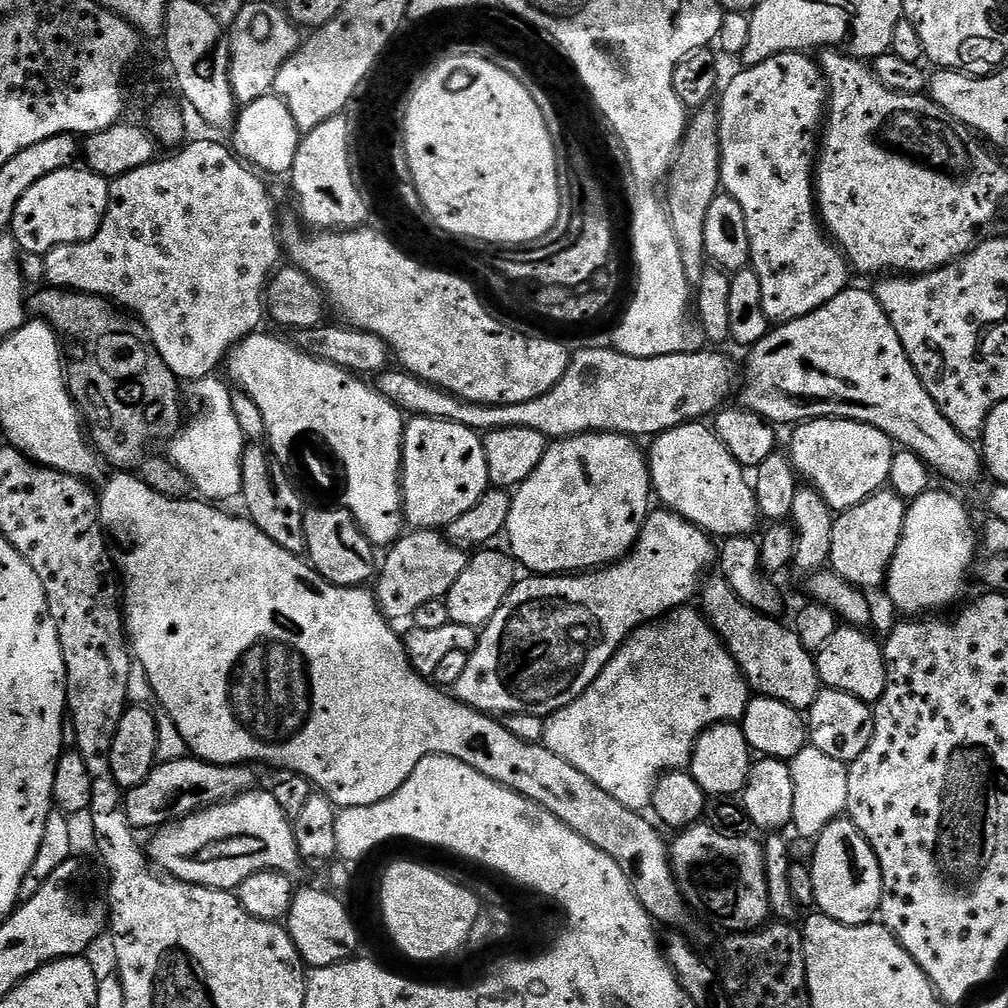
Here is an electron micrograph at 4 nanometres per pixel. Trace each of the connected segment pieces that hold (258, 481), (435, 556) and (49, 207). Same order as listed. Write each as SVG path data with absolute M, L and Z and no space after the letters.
M252 442L245 447L243 478L242 501L248 507L247 519L258 525L270 538L274 538L274 542L278 542L282 550L290 550L295 556L303 557L308 551L304 529L306 503L296 493L297 485L284 471L280 461L263 443Z
M440 530L409 531L401 535L387 552L388 557L385 560L383 557L378 568L374 595L380 603L381 612L392 622L407 621L414 614L414 610L422 606L422 602L447 597L450 586L458 582L458 574L466 570L470 559L469 553L461 545L452 543Z
M84 166L46 174L22 194L10 225L11 235L25 253L33 252L36 258L63 244L81 244L94 238L108 209L108 185L105 177Z

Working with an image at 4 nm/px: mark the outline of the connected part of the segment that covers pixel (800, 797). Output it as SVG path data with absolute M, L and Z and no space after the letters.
M804 747L790 762L794 782L792 824L797 836L819 836L832 820L843 817L848 806L848 769L842 762L822 754L822 750Z

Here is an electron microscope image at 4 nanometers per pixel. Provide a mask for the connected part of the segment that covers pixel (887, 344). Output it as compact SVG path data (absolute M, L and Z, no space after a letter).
M849 286L843 292L838 293L830 302L826 302L818 310L814 310L810 314L806 314L797 320L791 320L789 324L782 324L773 327L768 335L760 339L757 344L751 345L748 356L748 373L742 376L742 391L739 393L739 403L743 407L748 408L754 414L758 414L762 419L768 421L773 426L781 426L780 424L788 424L787 426L795 426L804 423L805 420L822 420L825 418L839 418L841 420L857 420L863 424L873 424L878 430L882 430L893 442L901 449L917 452L920 457L926 461L928 467L932 469L937 477L942 476L949 480L952 484L976 484L980 480L980 475L985 475L986 469L982 459L982 452L979 447L976 448L969 437L958 434L958 430L954 430L954 426L950 426L950 422L946 422L946 418L942 414L942 410L938 410L938 406L934 402L934 398L930 398L930 394L922 386L922 382L918 378L918 374L914 370L914 366L910 362L910 358L906 354L906 350L902 346L902 342L898 338L898 334L894 330L894 326L890 322L890 318L886 318L886 314L882 310L882 306L877 302L875 295L871 291L863 292L860 288Z

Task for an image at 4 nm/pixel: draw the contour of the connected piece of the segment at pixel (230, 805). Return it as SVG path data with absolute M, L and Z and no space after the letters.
M253 790L244 792L233 800L224 800L209 808L202 808L183 820L175 821L157 831L150 848L150 860L159 871L166 872L187 884L197 884L207 888L235 890L241 882L259 872L287 872L296 874L302 867L300 851L292 833L293 821L282 814L282 806L274 802L271 791Z

